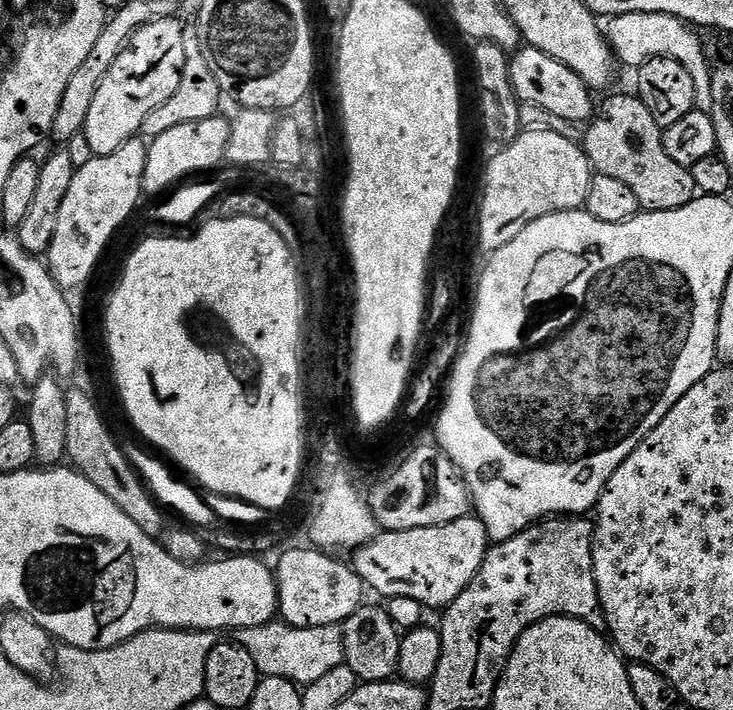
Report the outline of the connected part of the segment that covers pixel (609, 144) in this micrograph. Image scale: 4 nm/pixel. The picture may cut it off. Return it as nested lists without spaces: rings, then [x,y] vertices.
[[[639,95],[610,97],[601,108],[599,105],[587,128],[582,136],[582,147],[593,169],[601,176],[618,178],[618,182],[630,186],[641,209],[665,212],[697,199],[696,183],[691,171],[666,154],[664,129],[654,122],[654,114],[646,110]]]

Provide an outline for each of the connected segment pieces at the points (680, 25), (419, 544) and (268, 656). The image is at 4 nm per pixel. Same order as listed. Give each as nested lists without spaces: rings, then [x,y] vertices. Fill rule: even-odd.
[[[670,14],[613,16],[607,21],[606,35],[608,43],[621,61],[636,60],[635,62],[645,64],[654,58],[674,58],[674,62],[682,62],[682,66],[690,70],[690,78],[694,78],[697,101],[710,102],[714,98],[713,65],[708,65],[708,56],[704,53],[703,42],[700,41],[701,33],[688,21],[679,20]]]
[[[469,514],[458,518],[458,522],[446,522],[446,526],[430,526],[418,530],[402,530],[401,532],[381,531],[371,541],[355,549],[354,558],[350,563],[356,569],[369,589],[372,588],[380,596],[393,598],[412,598],[415,602],[423,605],[425,609],[437,608],[443,610],[474,582],[474,578],[480,573],[480,567],[488,556],[490,541],[488,531],[480,517]]]
[[[275,620],[258,627],[239,628],[234,640],[254,658],[263,677],[284,676],[298,686],[313,684],[344,661],[344,633],[339,625],[298,628]]]

